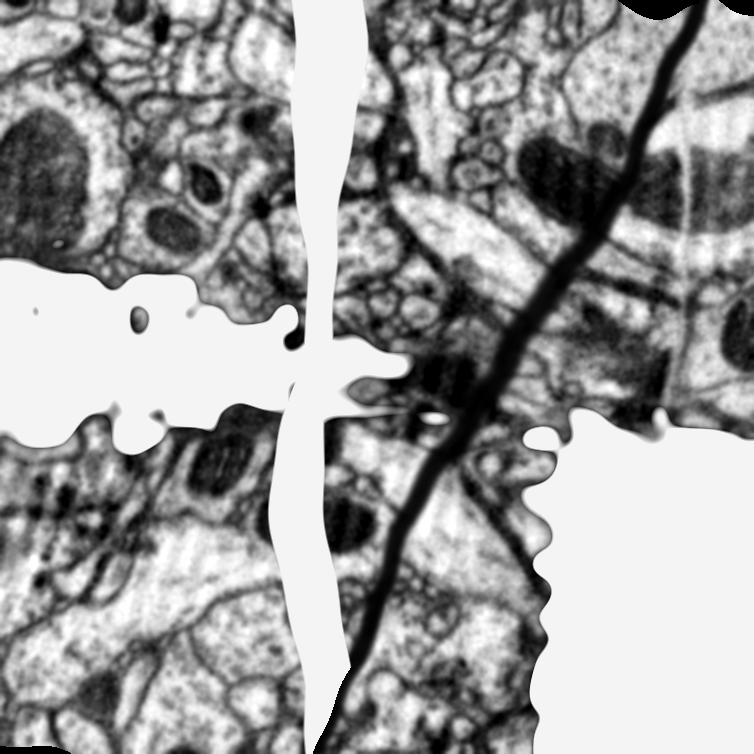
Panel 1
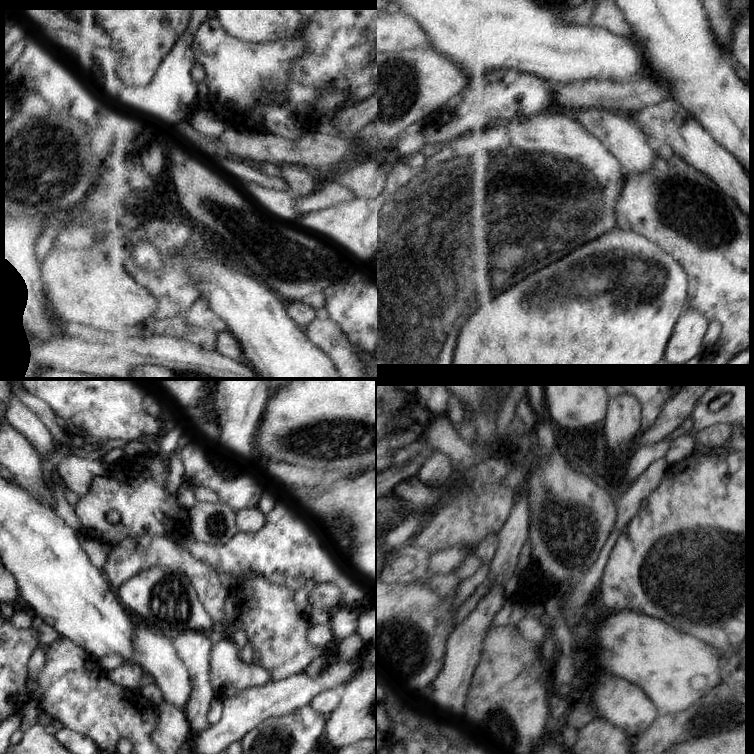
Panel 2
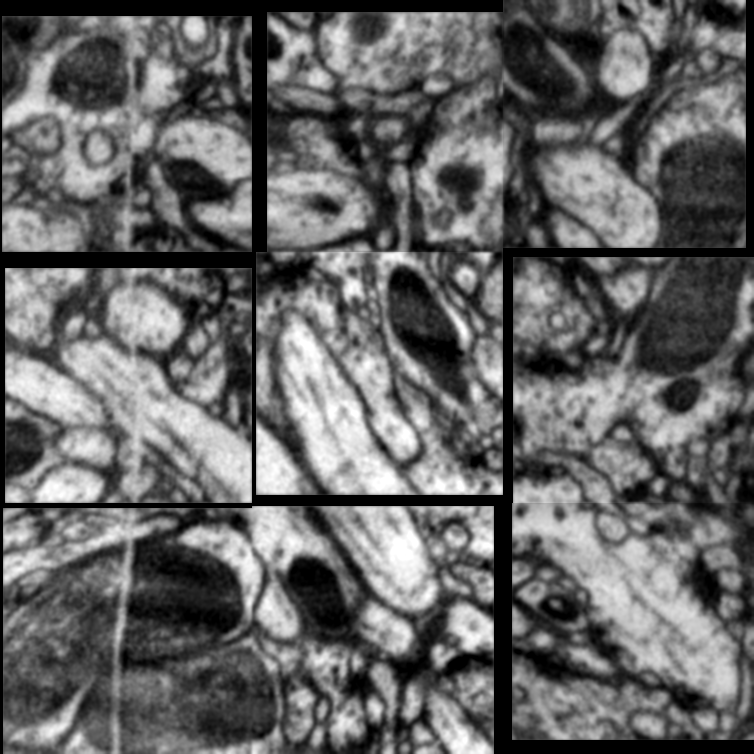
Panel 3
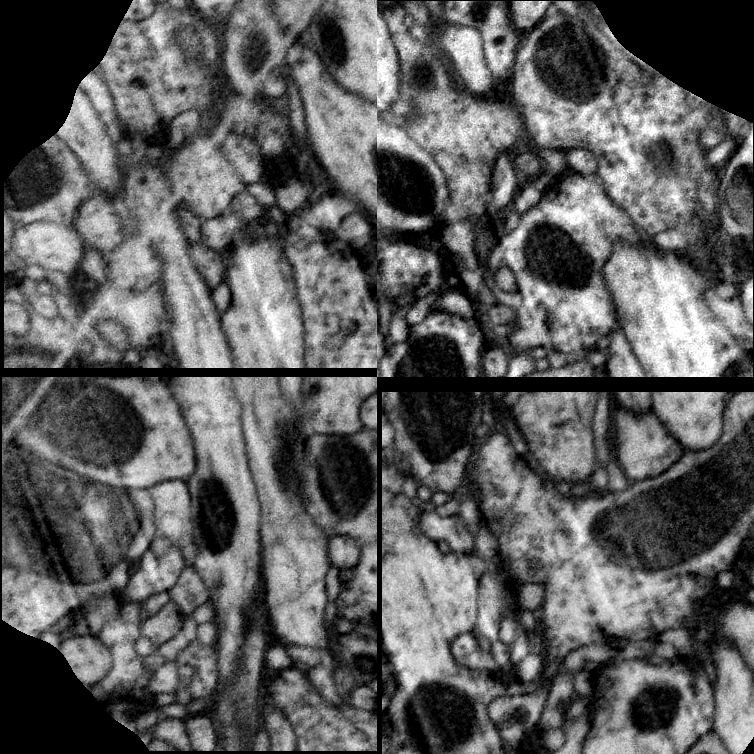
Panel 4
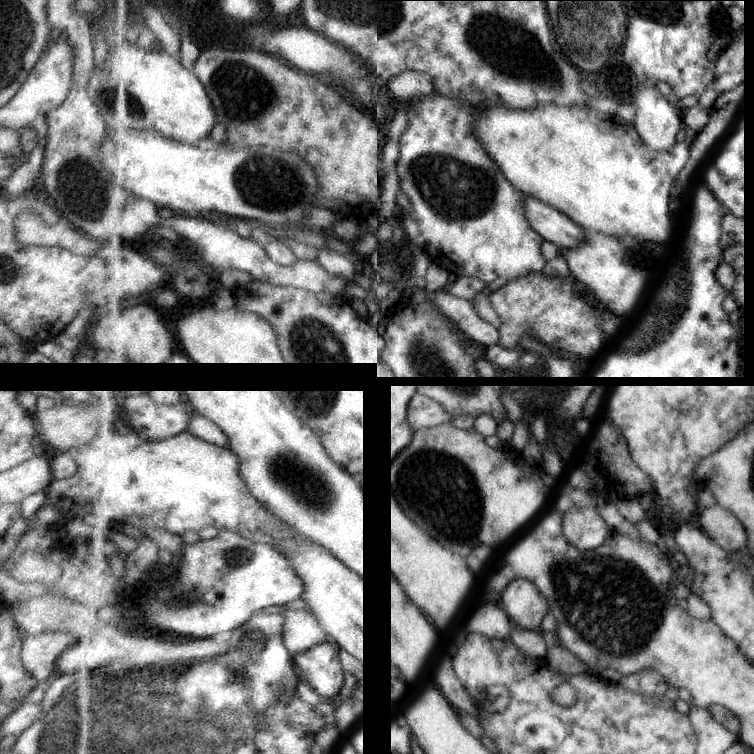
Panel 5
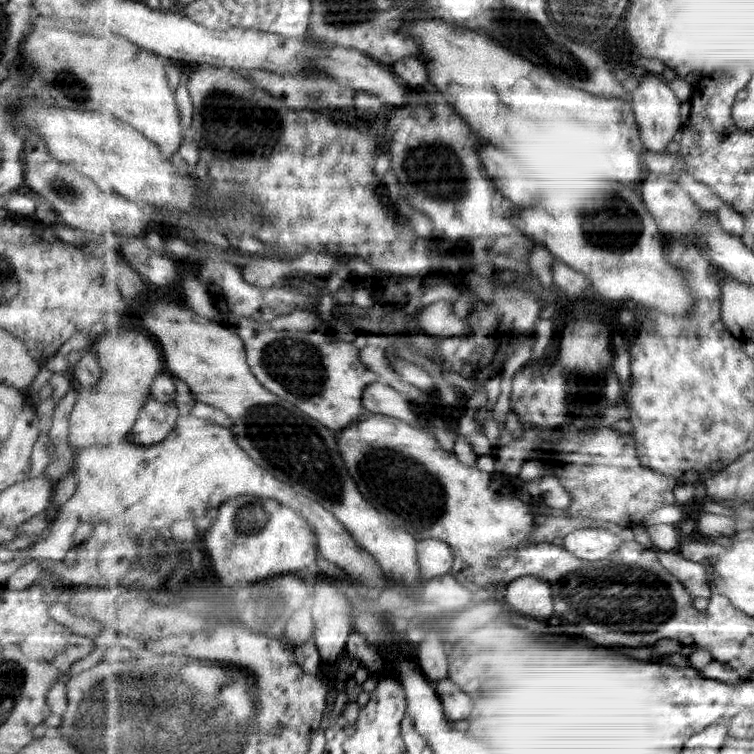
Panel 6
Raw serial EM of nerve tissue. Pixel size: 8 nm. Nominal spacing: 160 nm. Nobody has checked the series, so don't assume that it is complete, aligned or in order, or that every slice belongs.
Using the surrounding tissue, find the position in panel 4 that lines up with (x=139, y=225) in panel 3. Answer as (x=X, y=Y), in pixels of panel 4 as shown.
(x=265, y=89)

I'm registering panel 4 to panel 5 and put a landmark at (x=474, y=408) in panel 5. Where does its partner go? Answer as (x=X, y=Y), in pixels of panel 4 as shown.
(x=425, y=456)

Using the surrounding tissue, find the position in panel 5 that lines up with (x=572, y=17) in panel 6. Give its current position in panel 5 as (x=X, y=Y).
(x=578, y=45)

